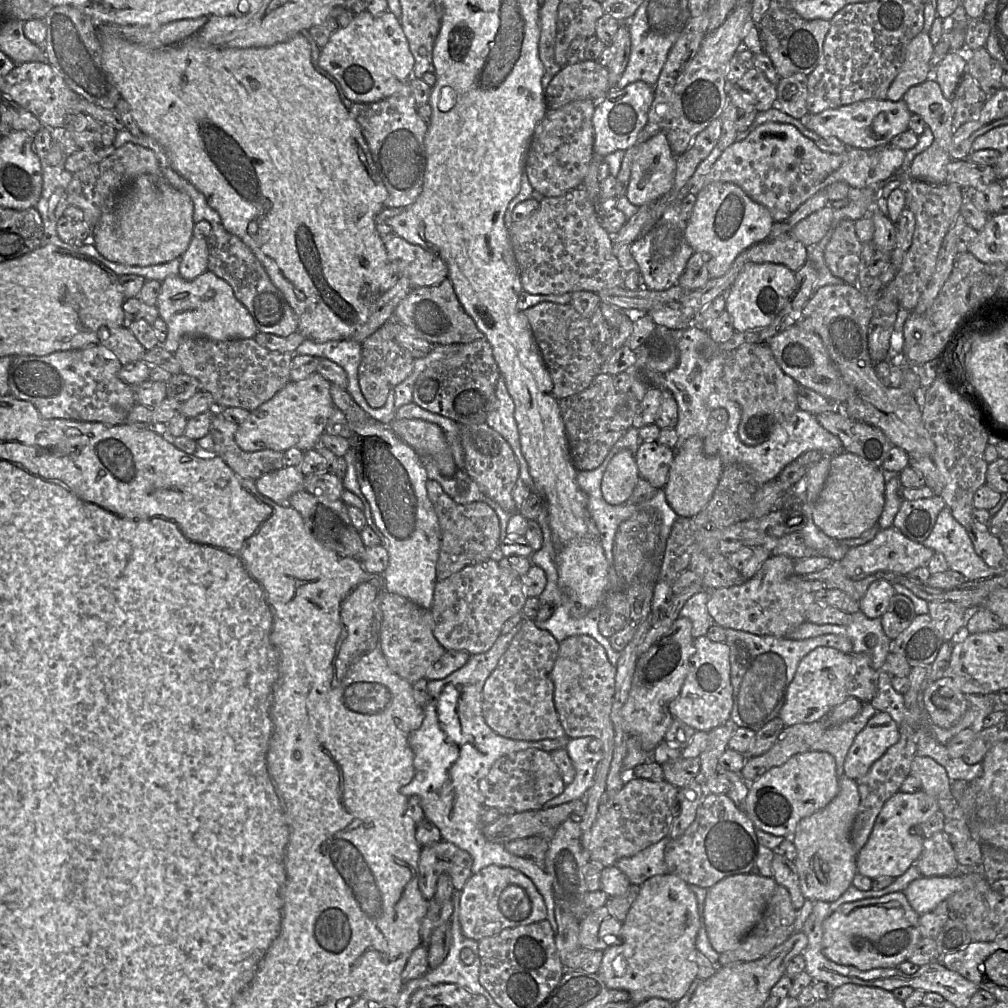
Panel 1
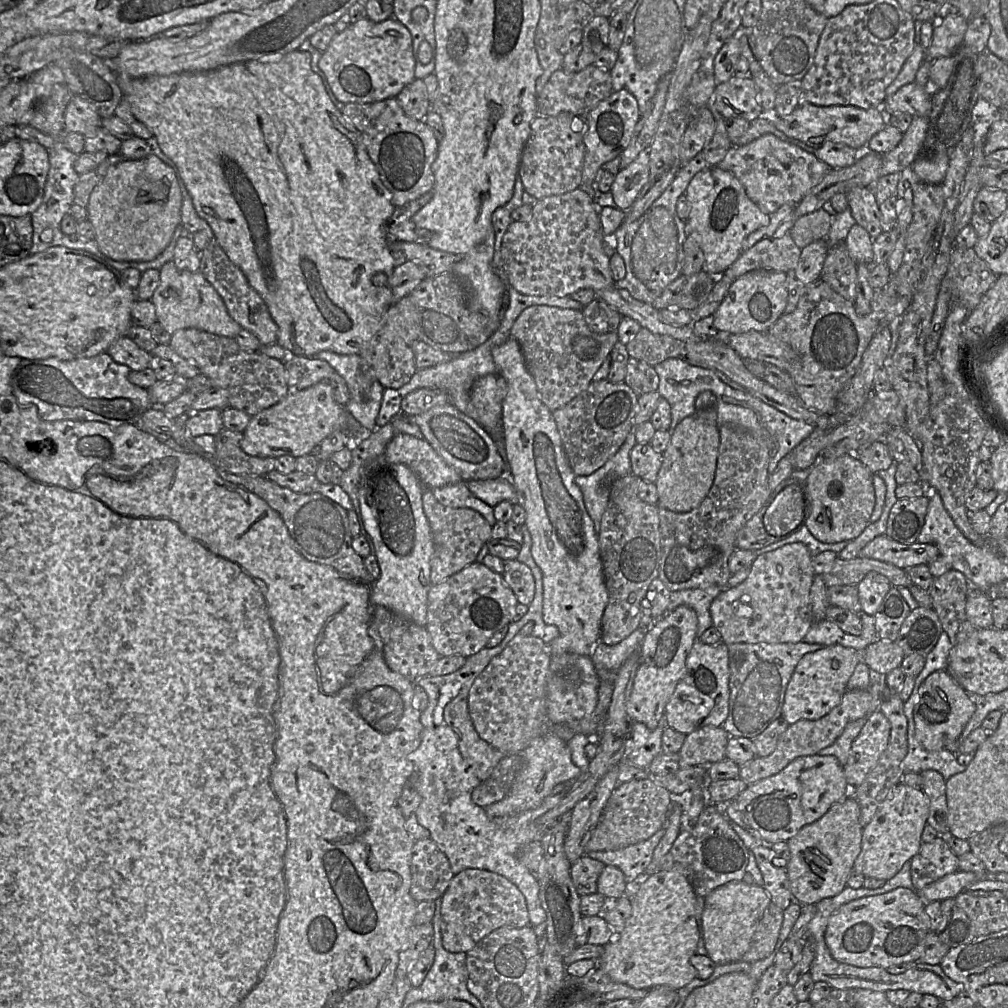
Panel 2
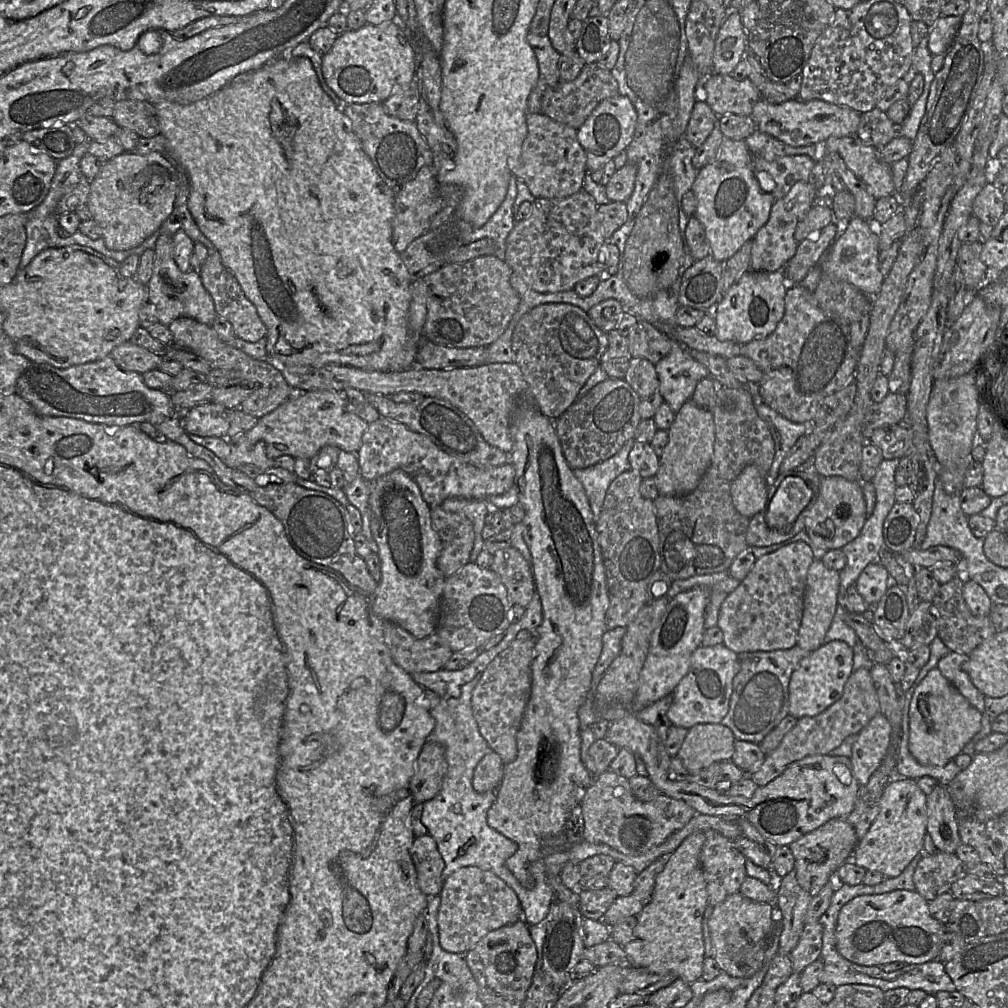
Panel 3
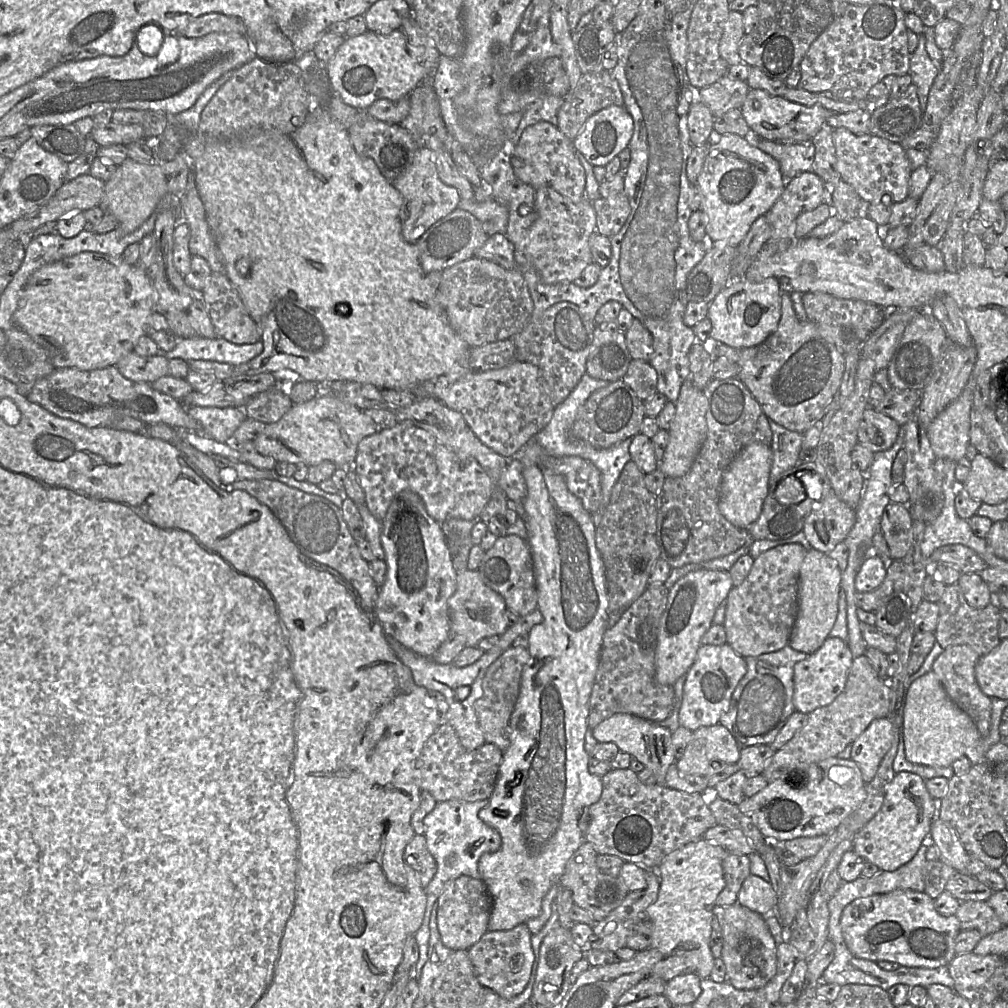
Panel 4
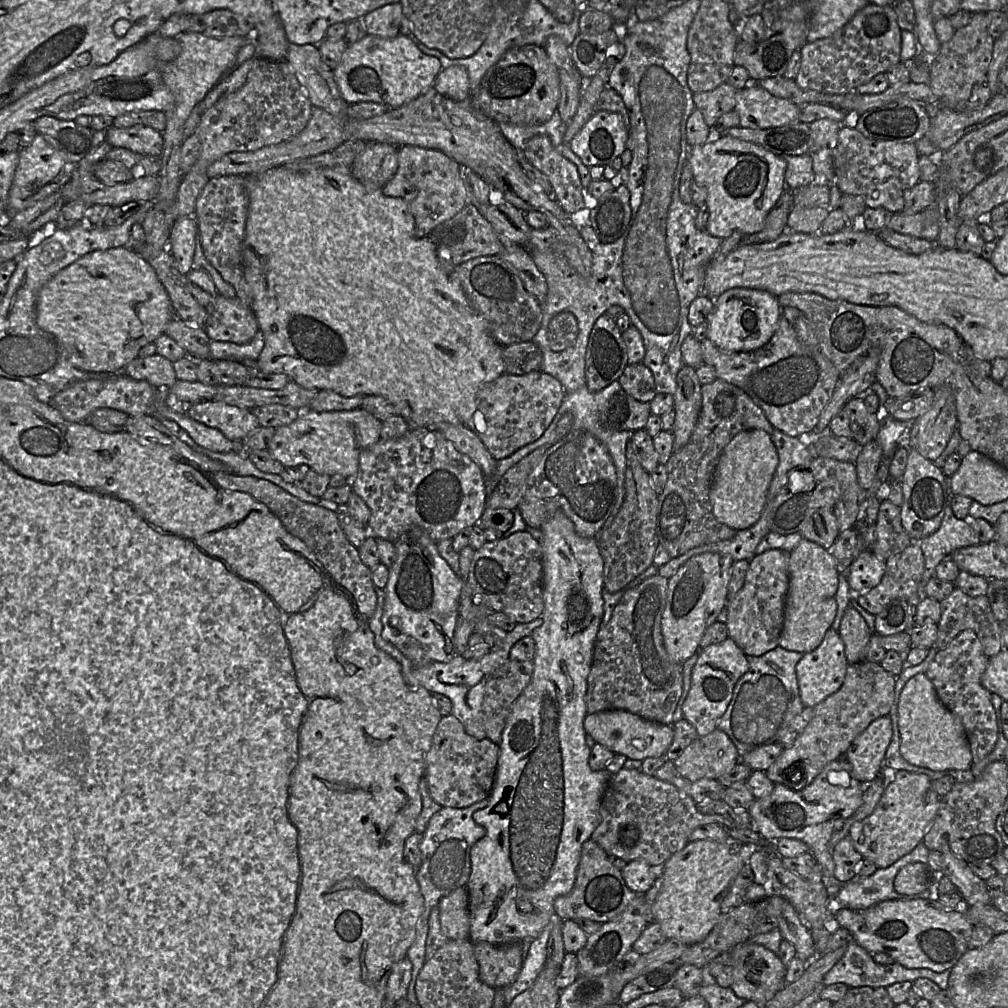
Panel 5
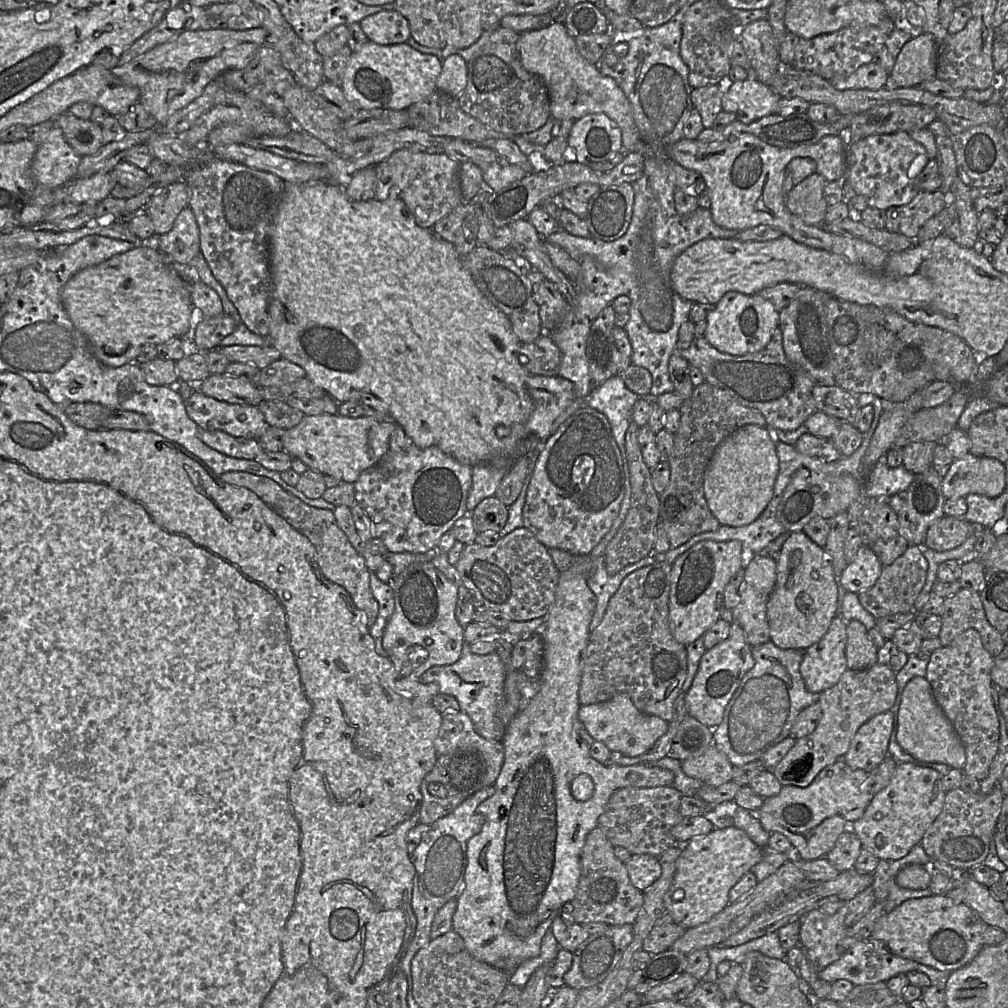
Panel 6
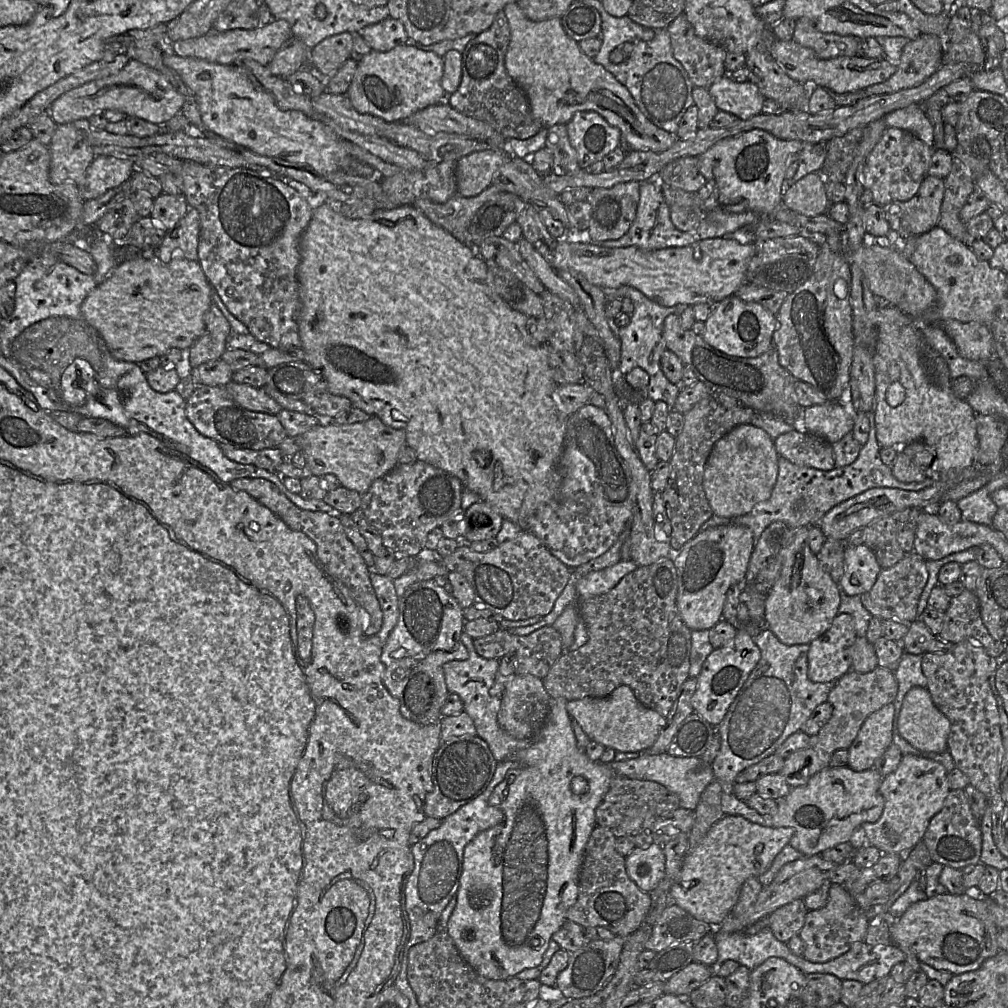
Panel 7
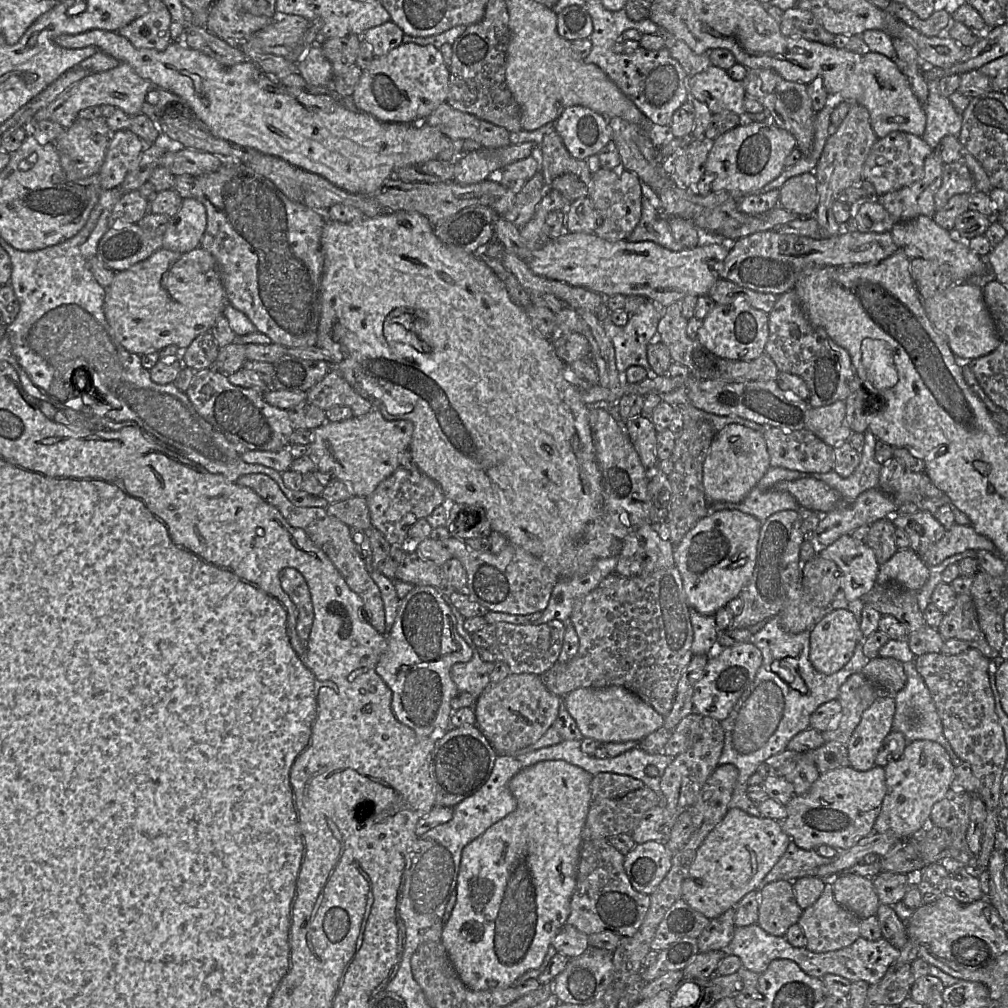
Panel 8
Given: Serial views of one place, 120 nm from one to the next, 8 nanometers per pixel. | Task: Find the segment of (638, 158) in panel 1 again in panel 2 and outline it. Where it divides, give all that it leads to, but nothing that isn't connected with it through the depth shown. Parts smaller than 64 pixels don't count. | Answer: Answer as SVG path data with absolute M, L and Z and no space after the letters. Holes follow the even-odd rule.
M644 149L634 161L616 174L610 193L619 209L627 211L631 208L648 180L649 171L649 150Z

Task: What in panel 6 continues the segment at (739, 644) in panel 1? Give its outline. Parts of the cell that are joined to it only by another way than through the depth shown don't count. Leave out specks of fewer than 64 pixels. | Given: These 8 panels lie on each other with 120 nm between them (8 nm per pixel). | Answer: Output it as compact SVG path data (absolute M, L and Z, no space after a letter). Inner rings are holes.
M771 640L752 647L754 666L746 672L728 702L722 722L713 729L716 747L734 767L760 760L763 754L790 735L798 714L818 702L820 693L809 692L800 673L804 650L782 649Z

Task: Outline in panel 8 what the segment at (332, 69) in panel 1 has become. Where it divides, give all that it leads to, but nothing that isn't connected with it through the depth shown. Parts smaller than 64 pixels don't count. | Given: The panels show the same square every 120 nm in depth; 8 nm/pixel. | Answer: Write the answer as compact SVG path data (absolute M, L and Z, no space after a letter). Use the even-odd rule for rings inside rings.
M402 43L381 57L374 57L364 70L352 96L356 108L383 123L419 124L449 96L449 69L439 49L431 45Z

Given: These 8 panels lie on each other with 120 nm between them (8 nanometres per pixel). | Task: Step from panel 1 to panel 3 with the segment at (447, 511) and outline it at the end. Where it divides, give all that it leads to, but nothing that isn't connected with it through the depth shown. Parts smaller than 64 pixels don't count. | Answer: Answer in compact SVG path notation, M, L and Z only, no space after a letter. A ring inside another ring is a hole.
M441 506L430 511L433 528L442 542L437 567L445 577L450 577L469 563L475 537L473 524L466 516L446 512Z

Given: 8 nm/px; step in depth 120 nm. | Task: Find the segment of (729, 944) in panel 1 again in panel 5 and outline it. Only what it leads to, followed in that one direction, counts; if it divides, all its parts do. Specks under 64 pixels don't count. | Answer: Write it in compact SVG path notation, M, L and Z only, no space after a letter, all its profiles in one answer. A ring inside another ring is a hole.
M746 941L735 945L729 952L729 963L733 967L730 988L737 997L762 1006L786 985L786 967L774 952L764 946Z

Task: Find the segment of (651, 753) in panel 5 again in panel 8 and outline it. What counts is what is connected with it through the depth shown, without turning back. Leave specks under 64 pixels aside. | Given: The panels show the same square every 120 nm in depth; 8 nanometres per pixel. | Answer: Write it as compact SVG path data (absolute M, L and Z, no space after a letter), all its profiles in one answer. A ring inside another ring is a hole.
M623 686L578 688L564 697L566 708L584 737L601 744L641 741L664 726L665 717Z

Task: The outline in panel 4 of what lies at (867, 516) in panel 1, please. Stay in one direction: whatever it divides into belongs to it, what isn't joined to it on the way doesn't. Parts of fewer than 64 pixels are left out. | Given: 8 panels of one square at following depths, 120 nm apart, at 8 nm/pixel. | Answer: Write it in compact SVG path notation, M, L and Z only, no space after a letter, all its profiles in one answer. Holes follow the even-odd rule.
M832 491L811 510L805 520L802 531L814 549L824 553L829 553L837 544L845 541L855 524L855 514L855 509L841 501Z

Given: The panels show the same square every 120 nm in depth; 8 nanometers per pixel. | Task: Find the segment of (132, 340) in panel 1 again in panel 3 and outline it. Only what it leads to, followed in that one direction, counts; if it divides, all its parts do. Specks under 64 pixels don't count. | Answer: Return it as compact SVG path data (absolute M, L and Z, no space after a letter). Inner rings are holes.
M127 341L115 347L110 356L122 370L137 372L142 375L145 372L160 367L162 362L161 354L163 353L154 353Z

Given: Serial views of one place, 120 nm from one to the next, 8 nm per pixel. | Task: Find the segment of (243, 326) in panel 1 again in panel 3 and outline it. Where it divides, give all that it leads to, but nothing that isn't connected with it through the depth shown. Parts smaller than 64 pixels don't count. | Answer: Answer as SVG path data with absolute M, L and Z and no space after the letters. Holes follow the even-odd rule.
M161 234L155 242L155 262L151 279L147 285L148 302L156 309L159 323L169 326L180 317L188 317L211 326L219 317L213 299L203 286L199 271L182 272L173 257L173 236Z

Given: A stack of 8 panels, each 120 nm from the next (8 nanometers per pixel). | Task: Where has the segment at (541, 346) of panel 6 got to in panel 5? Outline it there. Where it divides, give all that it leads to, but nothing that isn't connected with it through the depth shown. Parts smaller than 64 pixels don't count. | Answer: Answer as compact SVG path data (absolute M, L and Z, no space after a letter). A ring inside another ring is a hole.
M532 341L504 346L502 356L505 373L524 375L541 370L543 354Z

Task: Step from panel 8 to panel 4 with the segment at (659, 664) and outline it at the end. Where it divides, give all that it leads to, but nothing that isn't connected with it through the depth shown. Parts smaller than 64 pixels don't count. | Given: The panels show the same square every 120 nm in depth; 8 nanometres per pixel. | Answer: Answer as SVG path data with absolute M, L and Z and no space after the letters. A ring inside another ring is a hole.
M663 583L648 584L643 594L624 611L618 621L609 626L602 641L600 660L589 704L587 725L594 729L603 720L617 713L627 713L656 723L665 720L674 706L674 689L672 685L662 685L656 680L655 653L657 633L661 616L666 608L669 589Z

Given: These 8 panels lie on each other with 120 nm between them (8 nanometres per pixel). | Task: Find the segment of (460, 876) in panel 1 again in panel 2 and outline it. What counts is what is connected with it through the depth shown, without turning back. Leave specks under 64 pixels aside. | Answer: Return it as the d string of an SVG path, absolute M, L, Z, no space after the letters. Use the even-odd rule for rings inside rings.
M430 837L415 841L410 868L410 893L417 903L441 898L454 877L447 856Z

